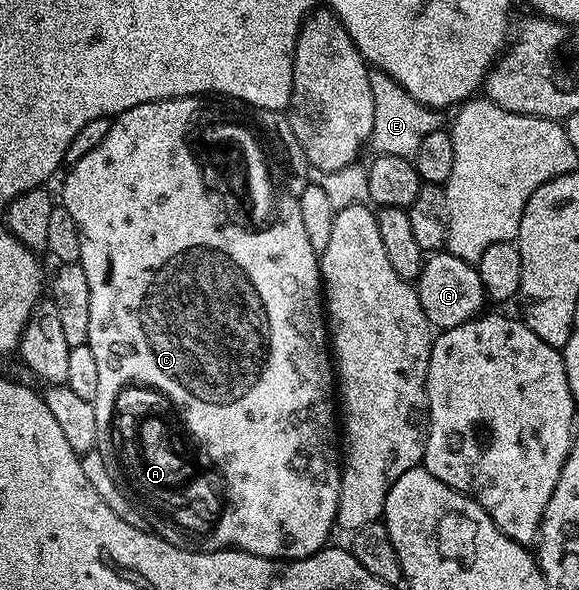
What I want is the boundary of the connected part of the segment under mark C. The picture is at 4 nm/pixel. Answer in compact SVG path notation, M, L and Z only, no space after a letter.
M178 96L168 100L145 102L141 106L133 106L129 110L125 110L120 116L116 116L111 120L109 134L105 134L105 138L101 143L93 150L89 150L89 154L85 154L85 158L81 158L76 164L70 165L69 171L71 173L68 174L67 181L63 184L61 204L62 207L69 210L69 214L73 214L73 222L77 222L77 230L81 234L81 258L78 263L85 270L85 278L89 282L89 338L86 343L89 350L93 350L95 361L97 361L99 379L97 398L93 402L97 414L97 442L94 451L104 454L113 451L113 442L111 441L113 406L123 388L142 386L154 388L156 392L162 392L173 405L179 419L183 421L190 439L197 445L198 451L200 453L207 452L208 458L215 463L215 468L223 475L223 484L227 487L227 505L224 506L219 521L214 521L211 544L207 544L207 552L238 550L270 560L304 560L306 556L312 556L314 552L320 552L321 549L328 547L330 540L327 539L331 536L331 528L336 527L335 515L339 509L339 473L341 471L341 448L337 443L337 372L333 367L333 352L329 347L329 328L325 323L325 297L319 274L320 253L315 252L309 242L305 225L301 222L301 206L298 199L294 196L279 194L279 197L275 200L275 192L271 189L273 176L269 171L269 164L265 159L265 152L260 141L259 144L255 141L256 133L254 131L251 133L249 129L242 128L239 124L222 124L219 121L218 114L213 109L206 108L203 102L205 102L203 96Z

